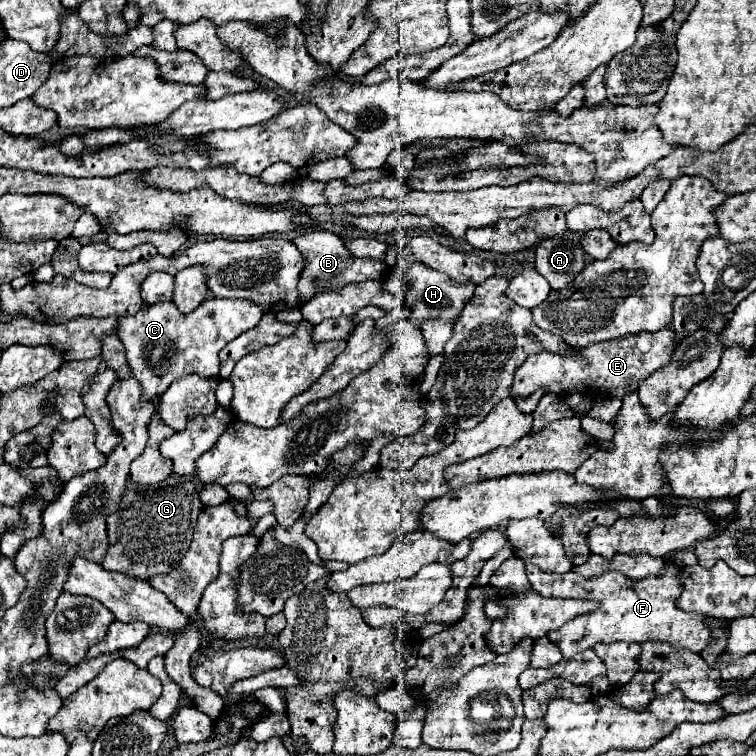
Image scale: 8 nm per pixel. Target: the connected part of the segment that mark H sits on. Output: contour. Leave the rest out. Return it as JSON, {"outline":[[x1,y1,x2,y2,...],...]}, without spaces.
{"outline":[[411,262,409,268,407,268,407,274,405,274,405,280,407,280,407,294,405,294,405,300,411,308,411,320,419,326,421,320,425,320,427,316,437,316,437,318,443,318,443,320,449,320,453,322,453,318,463,310,463,306,469,302,469,298,473,296,473,290,475,286,473,284,467,284,467,286,459,286,455,280,451,280,449,276,437,272,437,270,431,270,431,268,425,268,423,264,417,264,417,262]]}

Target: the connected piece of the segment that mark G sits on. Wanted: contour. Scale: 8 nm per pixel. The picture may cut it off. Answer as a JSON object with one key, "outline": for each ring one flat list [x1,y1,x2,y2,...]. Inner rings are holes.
{"outline":[[185,480,177,486,159,486,153,490,129,488,121,498,119,510,107,518,109,552,103,558,103,568,133,576,137,580,169,574,189,550,199,512,201,500,191,480]]}

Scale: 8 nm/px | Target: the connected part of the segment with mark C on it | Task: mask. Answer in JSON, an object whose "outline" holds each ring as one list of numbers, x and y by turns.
{"outline":[[209,298,193,312,183,314,171,300,139,310,135,316,119,318,119,338,125,344,133,378,141,384,141,400,151,402,181,376,197,374,219,378,219,352,245,330,261,320,263,310,251,300]]}

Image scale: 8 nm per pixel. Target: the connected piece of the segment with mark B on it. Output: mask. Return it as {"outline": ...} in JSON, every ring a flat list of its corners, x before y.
{"outline":[[313,230,313,232,305,232,297,238,293,238,293,244,299,248,301,256,305,258,305,268,301,272,301,280,299,280,299,294,301,294,301,304,305,304,307,300,311,300,315,294,321,292,333,292,339,290,341,286,347,286,349,282,363,282,363,280,381,280,387,272,385,264,379,260,369,260,369,258,357,258,353,254,349,254,349,250,345,248,345,240,339,234,333,232,321,232,321,230]]}

